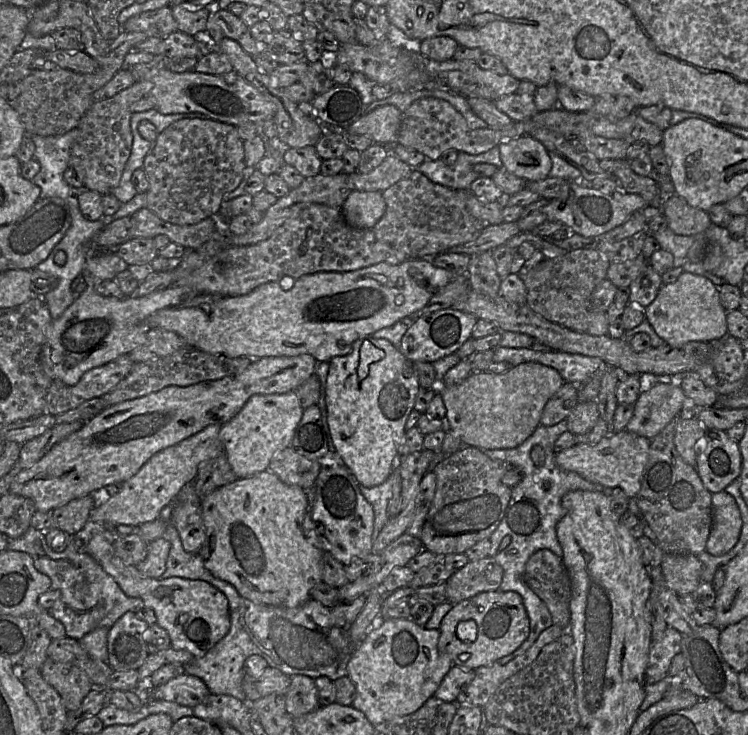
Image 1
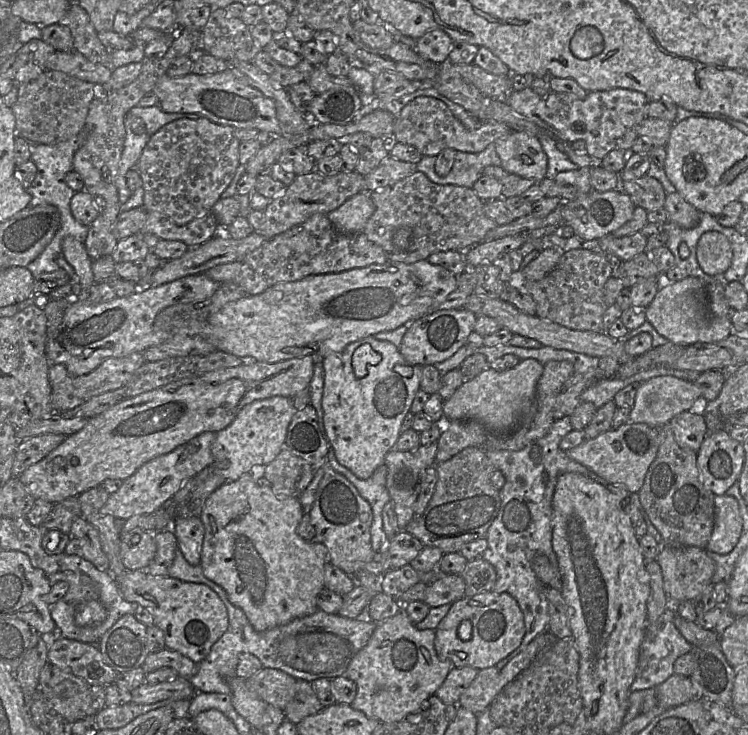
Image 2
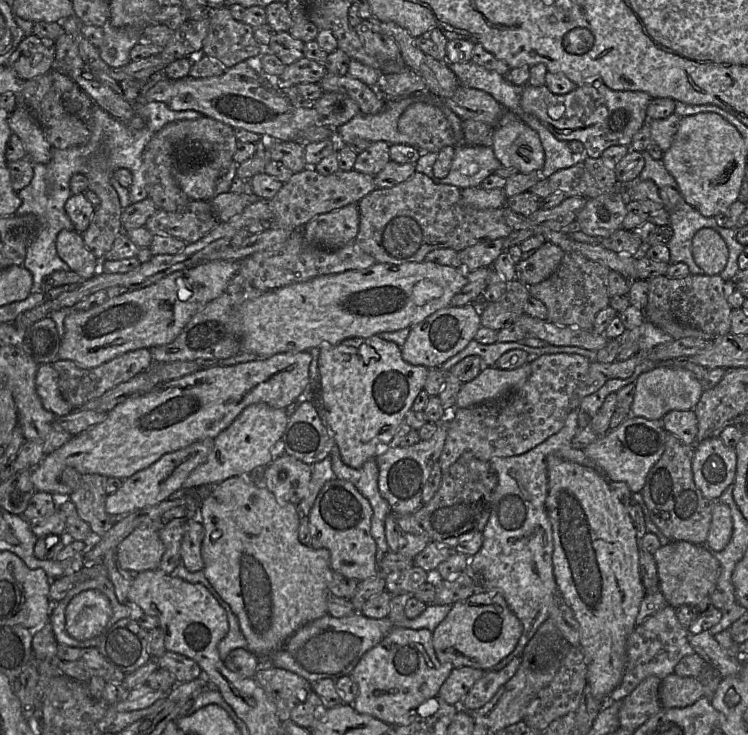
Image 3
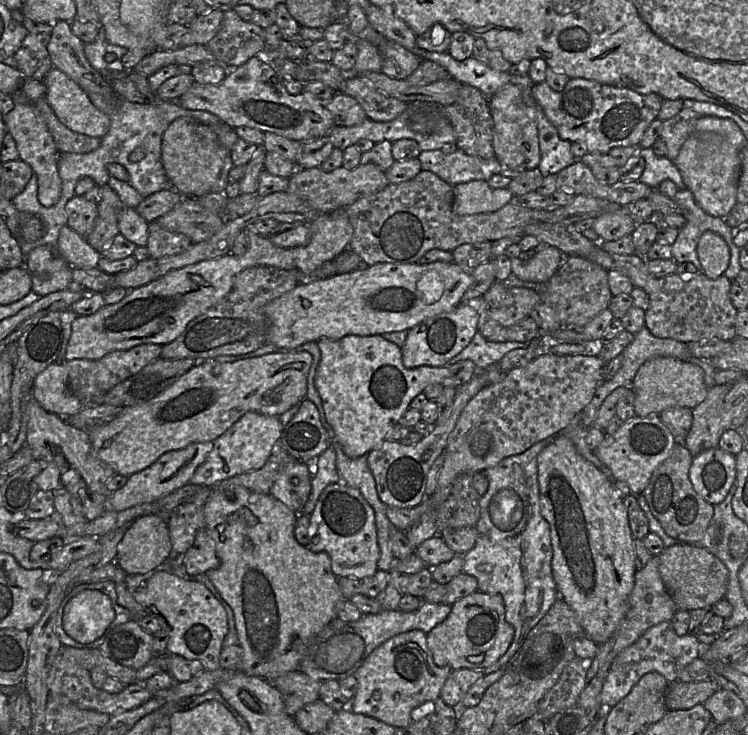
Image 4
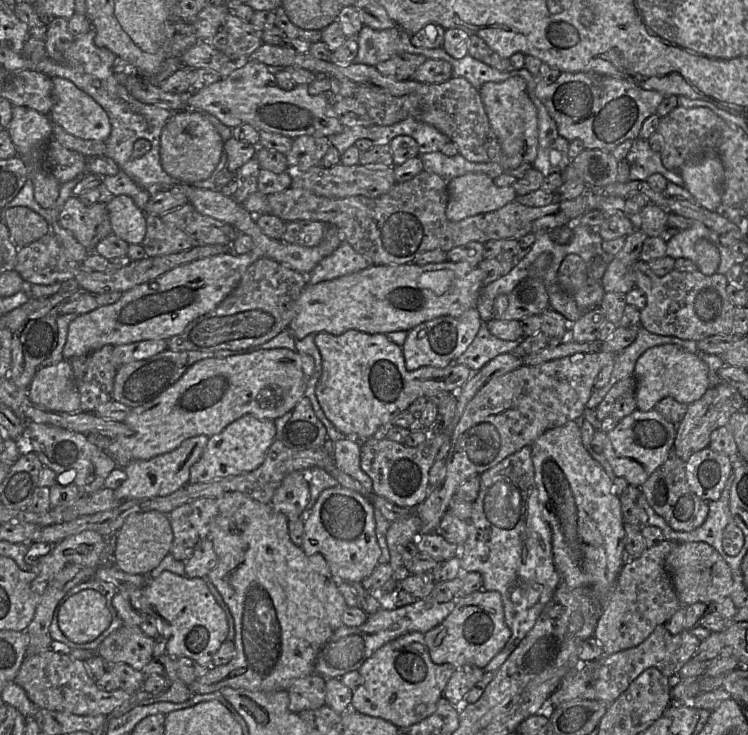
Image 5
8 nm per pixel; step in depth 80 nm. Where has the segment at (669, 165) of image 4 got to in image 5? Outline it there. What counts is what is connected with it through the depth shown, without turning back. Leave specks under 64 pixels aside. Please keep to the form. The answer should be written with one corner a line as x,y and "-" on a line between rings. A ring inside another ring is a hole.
637,138
625,160
630,165
629,178
632,181
646,181
650,175
660,173
669,182
685,187
680,173
664,167
661,154
651,149
648,139

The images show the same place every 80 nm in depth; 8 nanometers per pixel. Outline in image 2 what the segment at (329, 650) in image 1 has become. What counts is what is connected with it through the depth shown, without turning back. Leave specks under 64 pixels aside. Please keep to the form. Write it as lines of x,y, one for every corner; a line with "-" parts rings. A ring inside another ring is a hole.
179,548
175,551
175,557
168,571
168,576
184,582
195,582
207,585
218,594
227,608
229,618
228,629
221,638
216,641
207,657
200,663
197,663
198,671
190,678
190,681
197,692
217,692
231,695
231,688
228,681
231,678
237,677
236,670
239,658
243,653
251,653
259,658
263,667
280,669
297,680
305,680
311,683
320,678
334,680
339,676
345,675
351,660
368,643
379,624
368,619
366,616
348,618
340,616
339,614
329,614
318,609
311,615
294,619
285,625
277,626
265,631
256,631
243,610
229,601
226,591
221,586
205,577
200,564
189,564

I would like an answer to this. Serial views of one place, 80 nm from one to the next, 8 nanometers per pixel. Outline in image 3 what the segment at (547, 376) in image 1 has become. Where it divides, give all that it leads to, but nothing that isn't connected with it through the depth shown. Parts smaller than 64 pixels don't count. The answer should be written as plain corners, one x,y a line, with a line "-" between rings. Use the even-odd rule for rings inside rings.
530,362
513,370
485,367
475,379
462,384
455,409
468,408
485,400
504,397
521,386
530,374

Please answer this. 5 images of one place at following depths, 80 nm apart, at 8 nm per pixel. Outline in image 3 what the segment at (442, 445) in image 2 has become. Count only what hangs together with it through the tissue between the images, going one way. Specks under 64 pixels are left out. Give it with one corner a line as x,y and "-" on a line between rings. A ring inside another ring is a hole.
546,354
530,361
531,374
517,389
504,397
485,400
480,404
455,409
449,412
449,428
443,451
438,459
442,474
466,451
471,451
478,459
489,462
493,457
518,456
533,449
558,433
570,414
570,400
582,377
589,370
591,362
578,354

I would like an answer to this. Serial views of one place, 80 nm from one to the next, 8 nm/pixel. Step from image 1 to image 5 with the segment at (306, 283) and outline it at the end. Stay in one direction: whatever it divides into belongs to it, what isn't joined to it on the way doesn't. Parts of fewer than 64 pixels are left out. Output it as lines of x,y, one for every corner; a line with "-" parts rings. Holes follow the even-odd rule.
467,262
371,265
350,275
307,285
296,302
296,316
287,329
296,340
319,332
332,335
348,330
369,334
408,332
434,318
459,317
466,310
476,308
483,279
482,270

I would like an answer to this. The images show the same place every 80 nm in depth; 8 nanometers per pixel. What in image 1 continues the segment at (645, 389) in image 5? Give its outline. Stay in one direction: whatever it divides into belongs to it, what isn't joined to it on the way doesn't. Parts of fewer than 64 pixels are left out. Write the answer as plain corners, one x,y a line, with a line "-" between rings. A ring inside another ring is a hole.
657,382
650,389
639,394
635,402
633,417
626,429
637,435
652,440
670,421
680,414
695,414
694,406
689,406
687,397
681,387
670,382

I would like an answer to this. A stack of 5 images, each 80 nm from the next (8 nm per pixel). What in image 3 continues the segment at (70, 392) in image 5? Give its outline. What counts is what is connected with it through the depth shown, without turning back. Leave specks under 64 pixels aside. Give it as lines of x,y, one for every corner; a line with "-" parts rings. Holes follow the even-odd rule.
40,364
35,386
43,407
58,416
66,416
74,408
62,397
58,388
58,373
52,364

